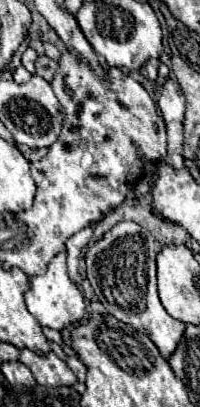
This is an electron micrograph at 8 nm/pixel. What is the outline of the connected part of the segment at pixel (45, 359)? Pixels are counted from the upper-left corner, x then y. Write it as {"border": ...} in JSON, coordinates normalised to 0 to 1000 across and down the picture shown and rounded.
{"border":[[[115,855],[95,885],[165,914],[175,934],[205,948],[365,948],[385,939],[375,919],[345,909],[345,899],[305,880],[285,880],[265,865],[195,875],[195,870]]]}

